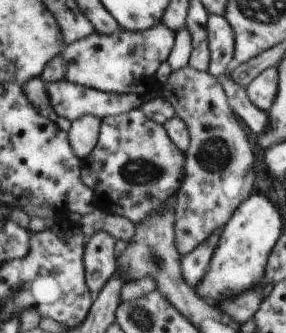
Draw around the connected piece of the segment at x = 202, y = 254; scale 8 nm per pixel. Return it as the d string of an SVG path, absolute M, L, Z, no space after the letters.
M218 229L193 252L181 257L181 275L190 288L195 289L195 286L203 280L204 273L210 267L210 260L219 244L220 235L220 229Z

